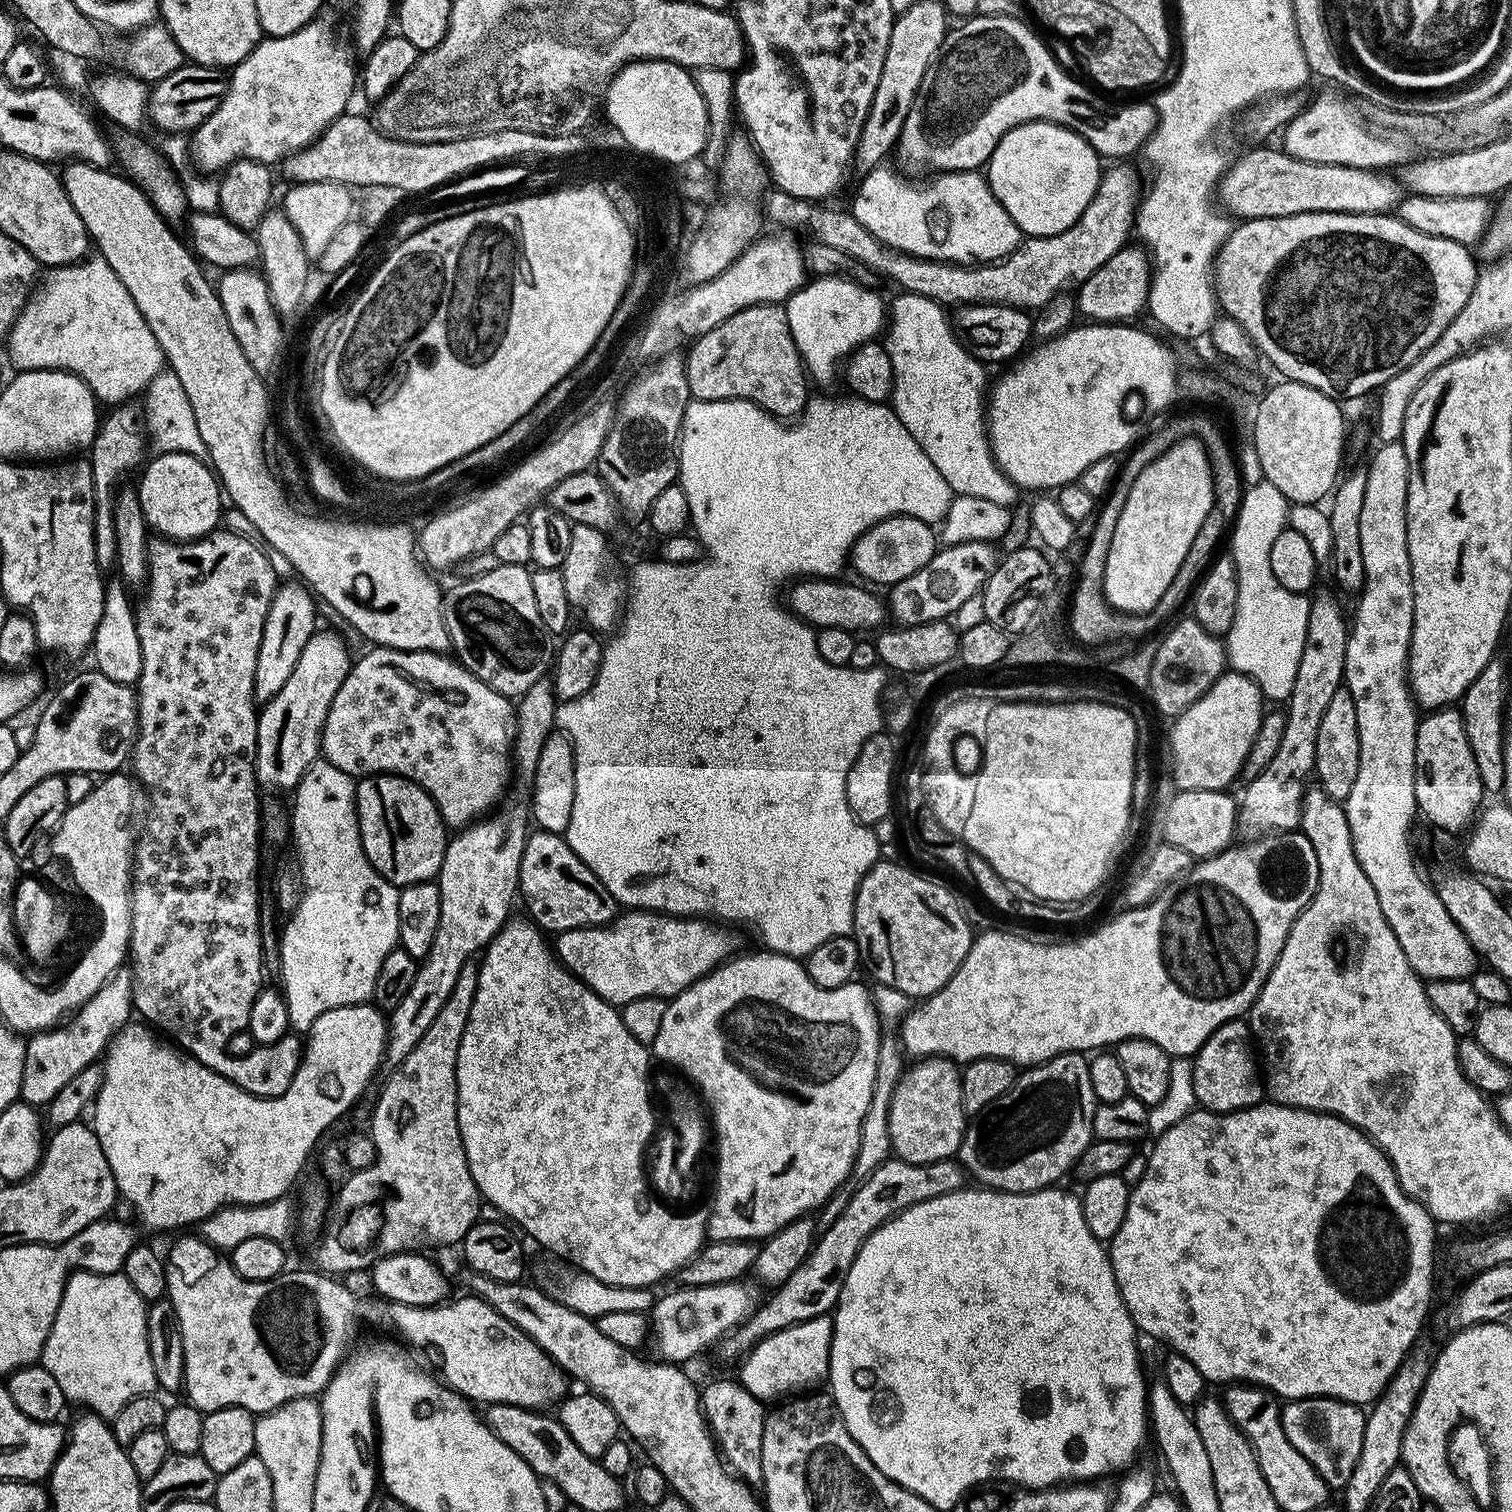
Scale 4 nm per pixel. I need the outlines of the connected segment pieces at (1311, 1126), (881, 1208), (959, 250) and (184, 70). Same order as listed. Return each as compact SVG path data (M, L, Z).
M1261 1102L1249 1108L1238 1109L1235 1112L1210 1112L1195 1110L1188 1116L1182 1118L1174 1126L1170 1126L1165 1133L1155 1137L1152 1152L1147 1153L1148 1169L1138 1182L1136 1188L1131 1189L1128 1194L1128 1209L1126 1218L1122 1218L1122 1226L1118 1234L1110 1241L1110 1255L1112 1257L1112 1269L1114 1278L1118 1282L1118 1290L1122 1294L1122 1302L1126 1302L1126 1310L1132 1315L1132 1321L1136 1324L1141 1333L1149 1332L1157 1336L1173 1352L1184 1355L1198 1368L1204 1376L1205 1381L1212 1380L1219 1386L1231 1386L1233 1384L1255 1384L1257 1388L1263 1388L1265 1392L1272 1393L1281 1401L1301 1400L1311 1396L1332 1396L1336 1400L1345 1400L1347 1404L1357 1406L1368 1406L1380 1399L1380 1395L1388 1388L1400 1365L1408 1359L1413 1351L1412 1343L1420 1336L1424 1328L1424 1319L1428 1316L1428 1307L1432 1304L1432 1271L1436 1268L1436 1228L1437 1221L1433 1220L1424 1207L1414 1202L1404 1193L1398 1178L1394 1174L1394 1166L1388 1161L1388 1156L1366 1135L1348 1124L1342 1118L1329 1116L1326 1112L1311 1112L1305 1108L1291 1108L1285 1104L1275 1102Z
M889 1158L881 1163L857 1185L856 1191L848 1197L842 1214L819 1233L812 1251L790 1274L790 1278L771 1293L769 1300L767 1297L761 1303L745 1324L739 1324L720 1341L718 1353L721 1358L739 1361L751 1352L757 1342L765 1340L770 1334L810 1318L829 1315L840 1301L846 1274L850 1274L850 1266L854 1266L854 1258L858 1258L858 1250L862 1250L866 1238L910 1205L961 1191L965 1187L964 1180L964 1166L956 1158L939 1160L933 1164L907 1163L899 1158Z
M979 171L970 172L942 172L931 177L929 184L911 184L908 180L903 180L900 176L868 176L860 184L860 189L856 192L856 197L852 200L850 213L881 243L888 247L904 252L906 255L916 256L919 260L943 260L953 264L962 264L965 266L976 266L984 262L996 262L1001 258L1008 256L1016 248L1022 239L1020 227L1010 218L1010 214L1006 214L1006 210L1002 206L1002 202L998 202L998 198L994 198L994 194L990 190L987 179Z
M185 63L168 77L153 83L148 98L147 119L161 128L161 133L188 134L200 127L214 110L218 110L228 89L229 77L219 68L205 68L202 64Z

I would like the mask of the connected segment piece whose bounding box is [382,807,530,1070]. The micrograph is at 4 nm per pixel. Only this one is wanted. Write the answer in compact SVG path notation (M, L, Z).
M501 807L499 811L492 814L497 814L497 816L489 815L487 818L481 818L469 824L466 828L459 829L447 841L438 877L442 894L442 915L438 917L438 934L434 934L434 946L430 946L424 959L419 961L414 974L414 982L411 984L410 990L406 990L406 998L402 998L402 1002L398 1002L398 1006L391 1009L390 1015L387 1017L388 1037L384 1043L382 1061L385 1069L397 1068L406 1058L406 1054L410 1054L410 1050L414 1050L414 1046L418 1046L422 1034L426 1034L426 1030L430 1030L430 1022L434 1022L434 1018L438 1018L438 1010L442 1010L442 1006L446 1006L446 998L450 998L450 990L454 990L454 982L458 982L458 974L462 974L462 966L470 963L475 952L476 955L483 953L490 941L499 934L500 929L513 915L512 903L515 900L517 903L518 900L520 863L524 844L530 835L530 820L525 813L524 817L516 808L503 808Z

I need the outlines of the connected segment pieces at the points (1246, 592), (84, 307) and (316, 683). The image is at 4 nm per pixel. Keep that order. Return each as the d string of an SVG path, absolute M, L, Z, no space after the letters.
M1259 480L1257 484L1247 485L1240 497L1240 507L1234 513L1236 525L1231 525L1232 552L1230 558L1236 567L1238 578L1238 606L1234 614L1232 629L1226 633L1226 660L1235 671L1248 676L1259 686L1261 693L1269 701L1287 701L1294 687L1294 678L1298 673L1299 659L1307 638L1307 618L1309 597L1307 595L1286 590L1270 570L1270 546L1274 546L1274 538L1282 534L1286 527L1286 517L1290 501L1284 497L1282 490L1269 480Z
M89 255L79 264L63 264L60 268L48 268L39 277L34 291L18 314L12 329L6 336L8 356L14 369L20 372L56 369L76 375L89 387L97 401L105 400L108 406L129 399L128 395L143 393L153 379L165 371L166 361L162 346L154 338L150 326L142 318L134 298L122 286L118 274L110 270L106 258Z
M323 630L312 633L310 642L306 642L302 650L302 658L298 658L298 666L294 666L294 674L290 674L286 686L259 709L256 718L256 783L261 789L295 789L308 767L316 763L321 755L320 738L326 714L353 663L354 656L348 653L342 637Z

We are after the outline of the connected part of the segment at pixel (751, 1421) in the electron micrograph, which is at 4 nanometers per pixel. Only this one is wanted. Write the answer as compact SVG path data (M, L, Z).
M739 1379L712 1380L700 1392L700 1406L704 1409L704 1417L708 1419L708 1429L716 1440L716 1446L720 1449L725 1464L735 1475L739 1476L749 1486L759 1485L762 1481L762 1430L764 1429L764 1417L766 1415L765 1401L754 1398L746 1386L742 1386Z

